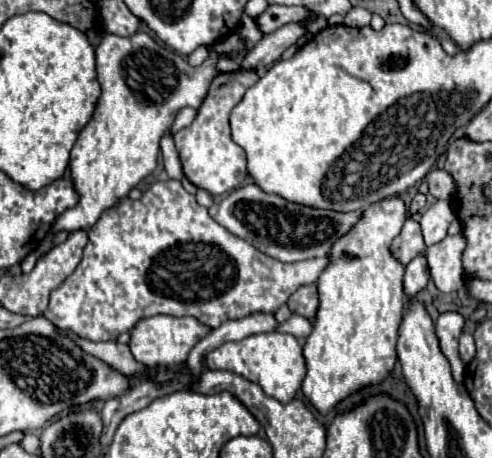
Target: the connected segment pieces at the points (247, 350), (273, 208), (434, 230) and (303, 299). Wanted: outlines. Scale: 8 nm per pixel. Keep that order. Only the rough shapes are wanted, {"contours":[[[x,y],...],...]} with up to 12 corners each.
{"contours":[[[280,331],[224,343],[208,369],[232,371],[288,403],[306,373]],[[258,185],[210,207],[282,263],[328,255],[360,211],[290,203]],[[436,201],[420,219],[424,243],[446,237],[456,219],[450,201]],[[316,285],[300,287],[290,299],[292,313],[312,319],[318,307]]]}

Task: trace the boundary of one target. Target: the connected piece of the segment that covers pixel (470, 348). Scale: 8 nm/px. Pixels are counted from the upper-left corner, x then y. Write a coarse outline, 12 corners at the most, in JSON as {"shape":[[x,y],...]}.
{"shape":[[470,333],[460,337],[460,357],[470,363],[476,355],[474,337]]}

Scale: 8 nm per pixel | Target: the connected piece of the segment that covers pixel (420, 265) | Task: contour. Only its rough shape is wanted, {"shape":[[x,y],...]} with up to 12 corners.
{"shape":[[424,255],[406,265],[404,293],[414,297],[428,285],[428,263]]}

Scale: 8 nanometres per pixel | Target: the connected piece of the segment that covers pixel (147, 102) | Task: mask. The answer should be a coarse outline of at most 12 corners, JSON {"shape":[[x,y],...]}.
{"shape":[[104,33],[102,95],[70,155],[90,229],[156,169],[178,109],[218,75],[148,33]]}

